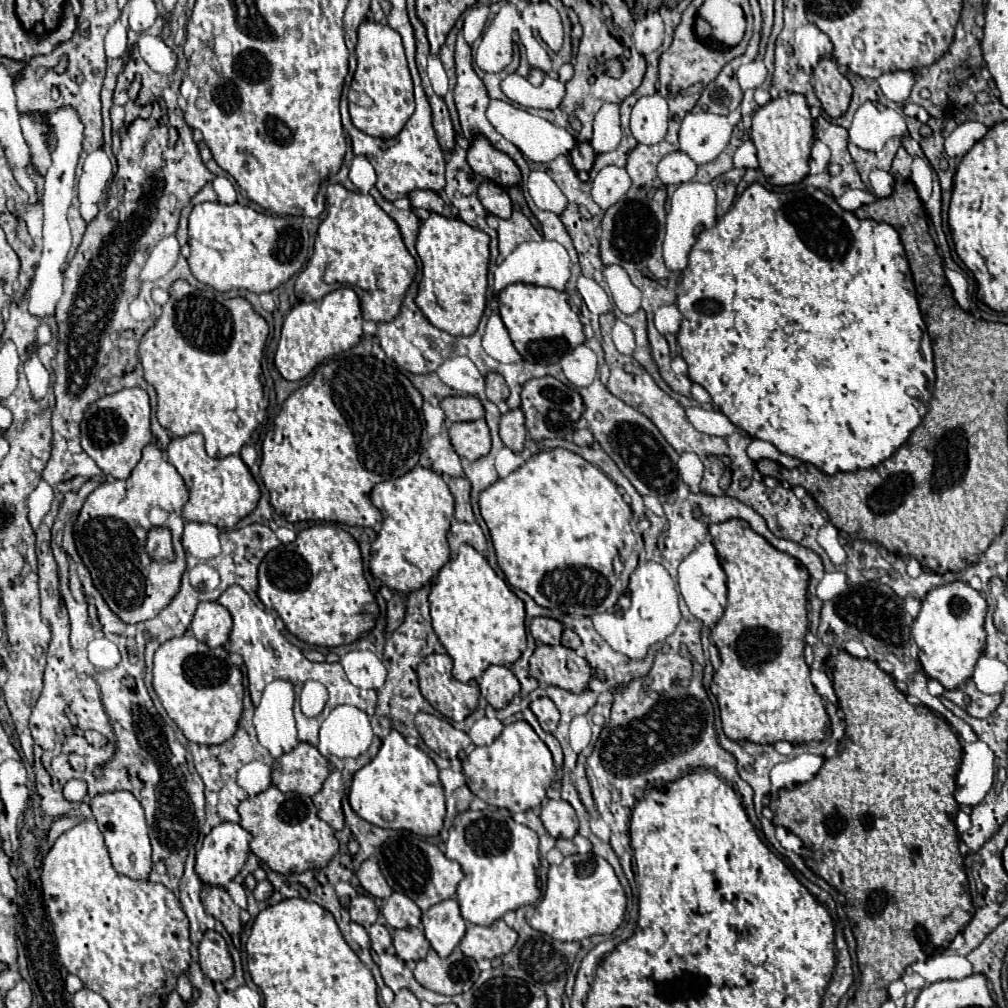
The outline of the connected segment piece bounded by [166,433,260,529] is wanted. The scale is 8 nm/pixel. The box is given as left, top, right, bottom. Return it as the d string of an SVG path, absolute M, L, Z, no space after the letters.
M200 433L172 439L166 457L168 463L172 463L184 477L186 487L190 491L190 499L182 509L182 517L186 521L212 523L220 529L232 529L242 517L246 517L256 507L260 499L260 489L244 461L238 455L230 455L224 459L208 457L204 449L204 437Z

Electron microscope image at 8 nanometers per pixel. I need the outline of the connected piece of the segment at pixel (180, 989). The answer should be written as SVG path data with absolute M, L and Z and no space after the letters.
M182 974L178 977L176 991L185 1003L191 1000L193 986L190 983L188 975Z

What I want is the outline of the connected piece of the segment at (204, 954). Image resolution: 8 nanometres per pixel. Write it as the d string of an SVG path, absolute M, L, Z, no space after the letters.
M206 931L200 941L200 967L212 981L226 981L234 973L232 957L224 937L218 931Z

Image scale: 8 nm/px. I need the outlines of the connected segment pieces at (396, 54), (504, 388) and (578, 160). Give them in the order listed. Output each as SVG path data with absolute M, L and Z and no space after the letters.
M362 21L358 27L358 45L356 45L358 69L350 85L350 117L352 123L372 137L390 139L396 137L404 123L414 113L414 91L412 77L408 71L402 37L390 27L376 21Z
M500 373L486 375L486 397L492 403L500 403L500 401L508 399L508 385Z
M576 143L574 149L570 151L570 159L578 171L590 171L596 159L596 153L590 147L590 143Z

